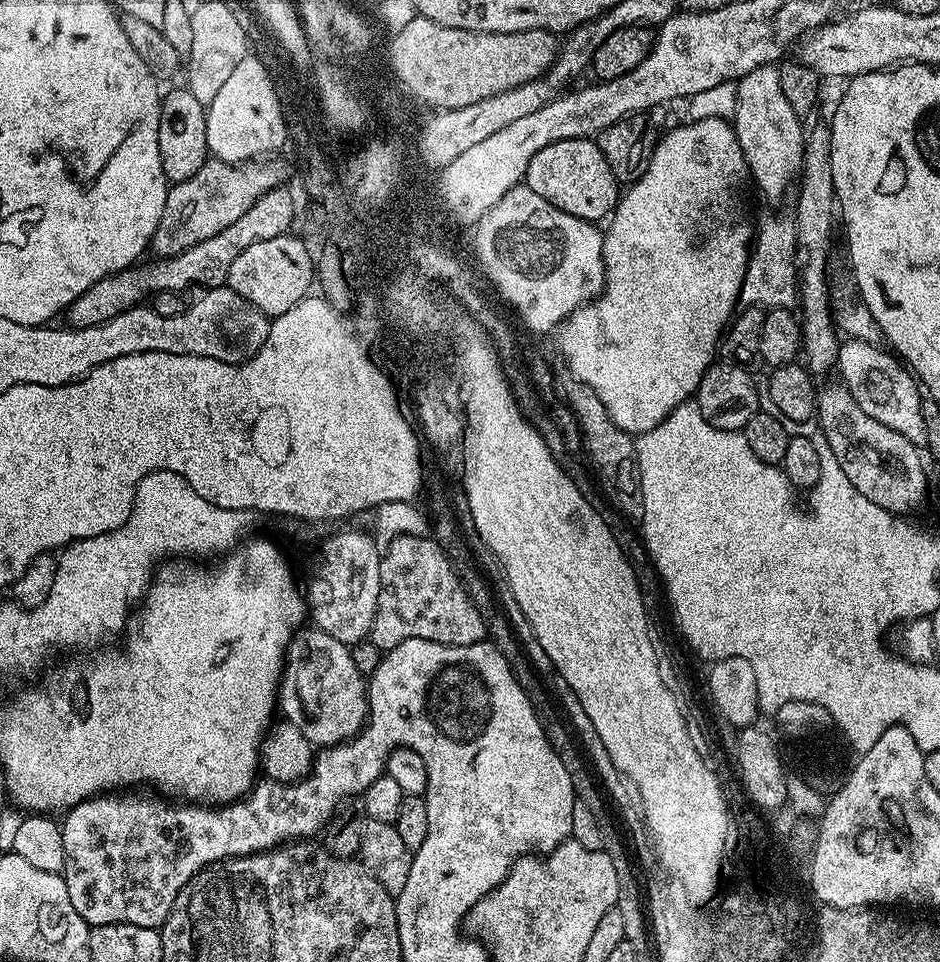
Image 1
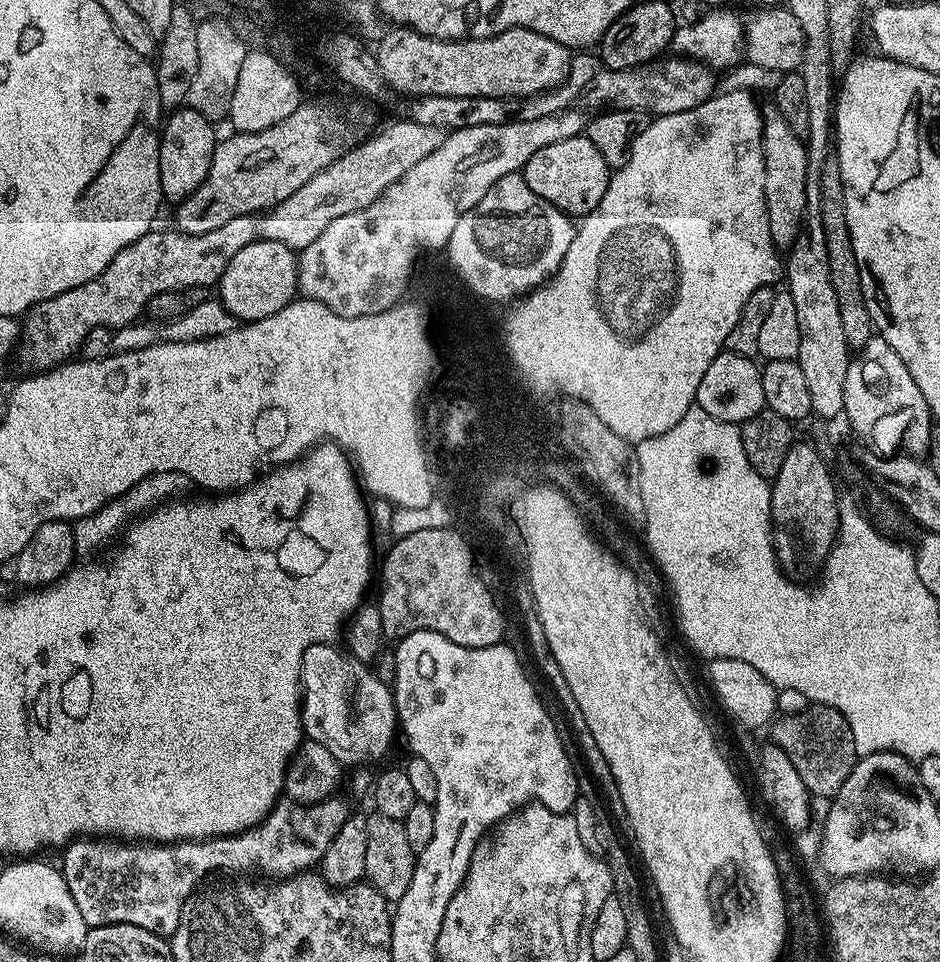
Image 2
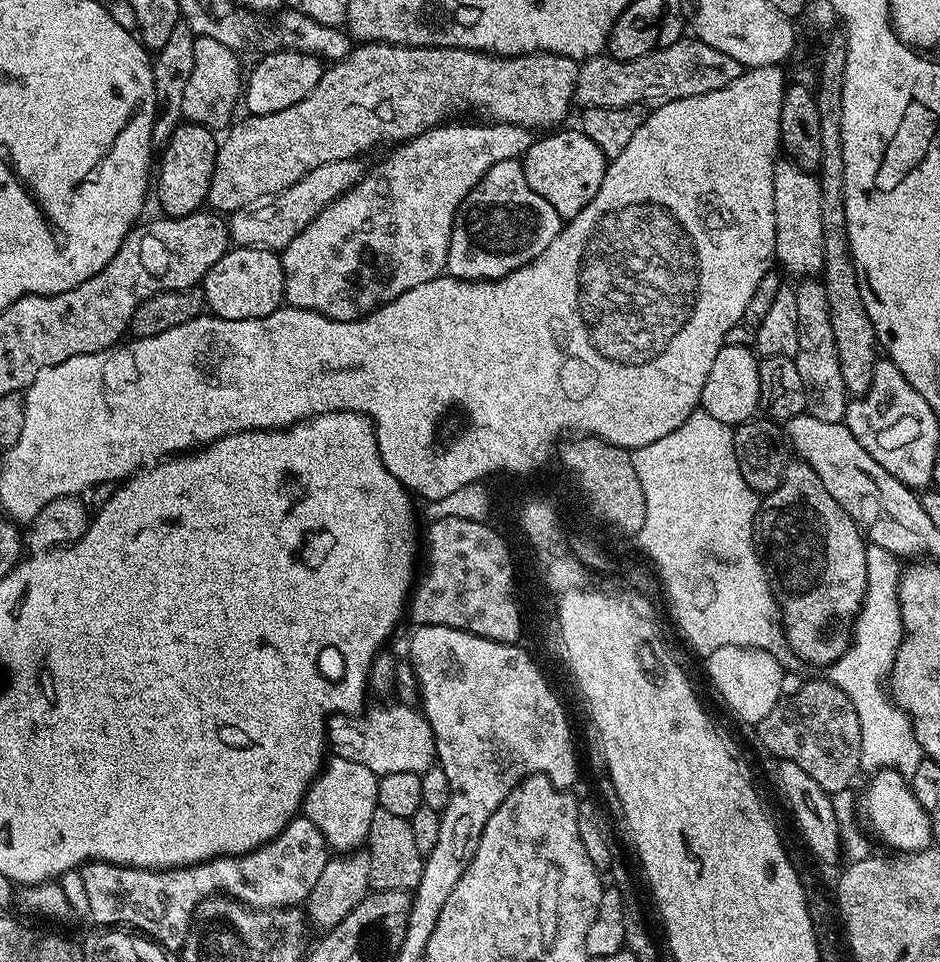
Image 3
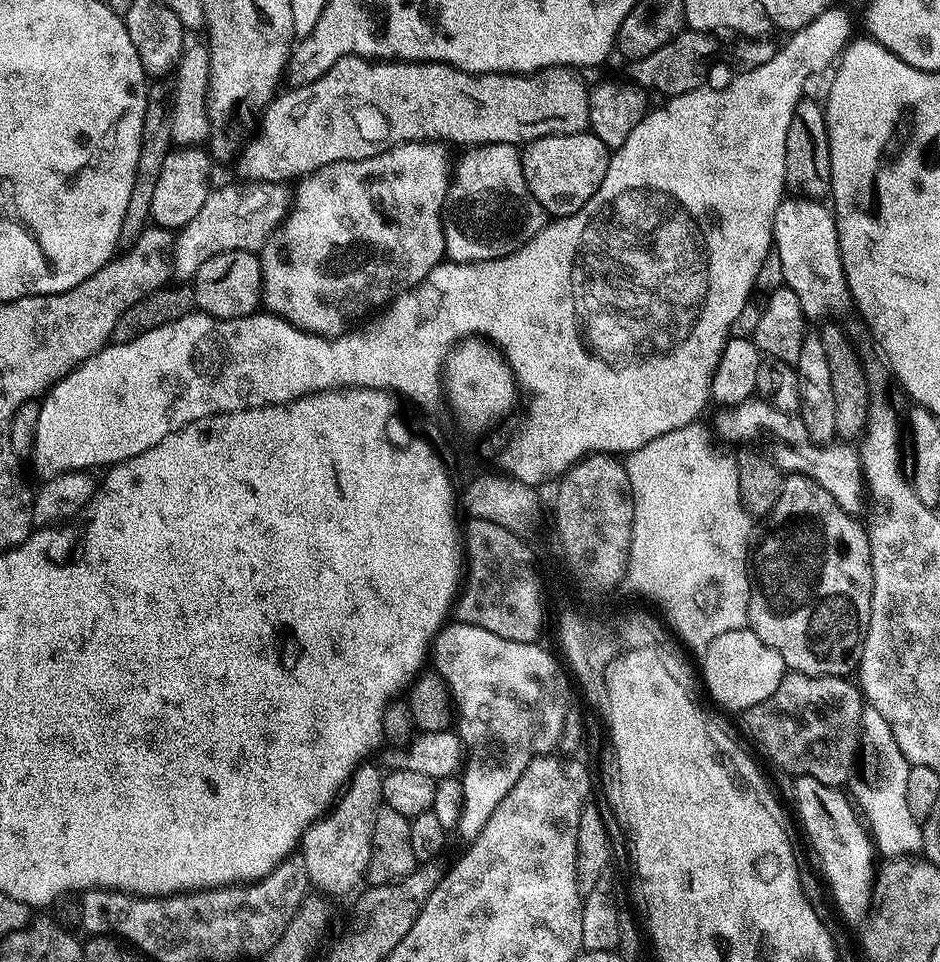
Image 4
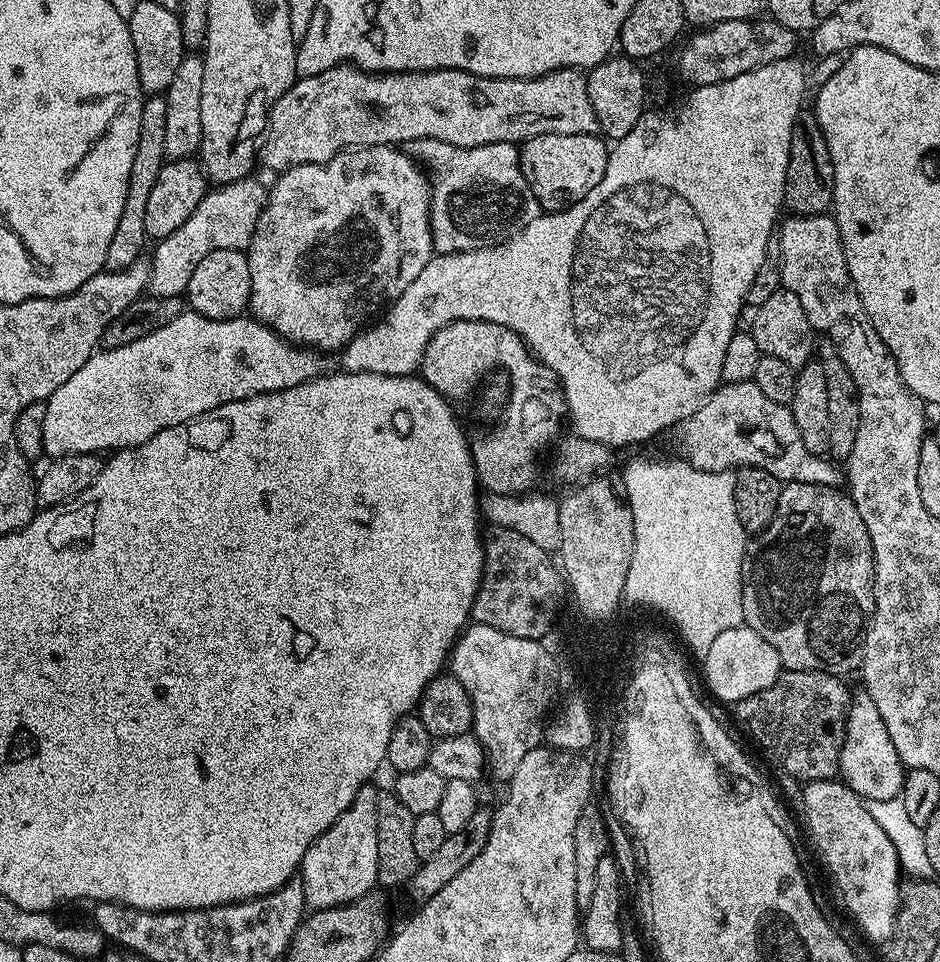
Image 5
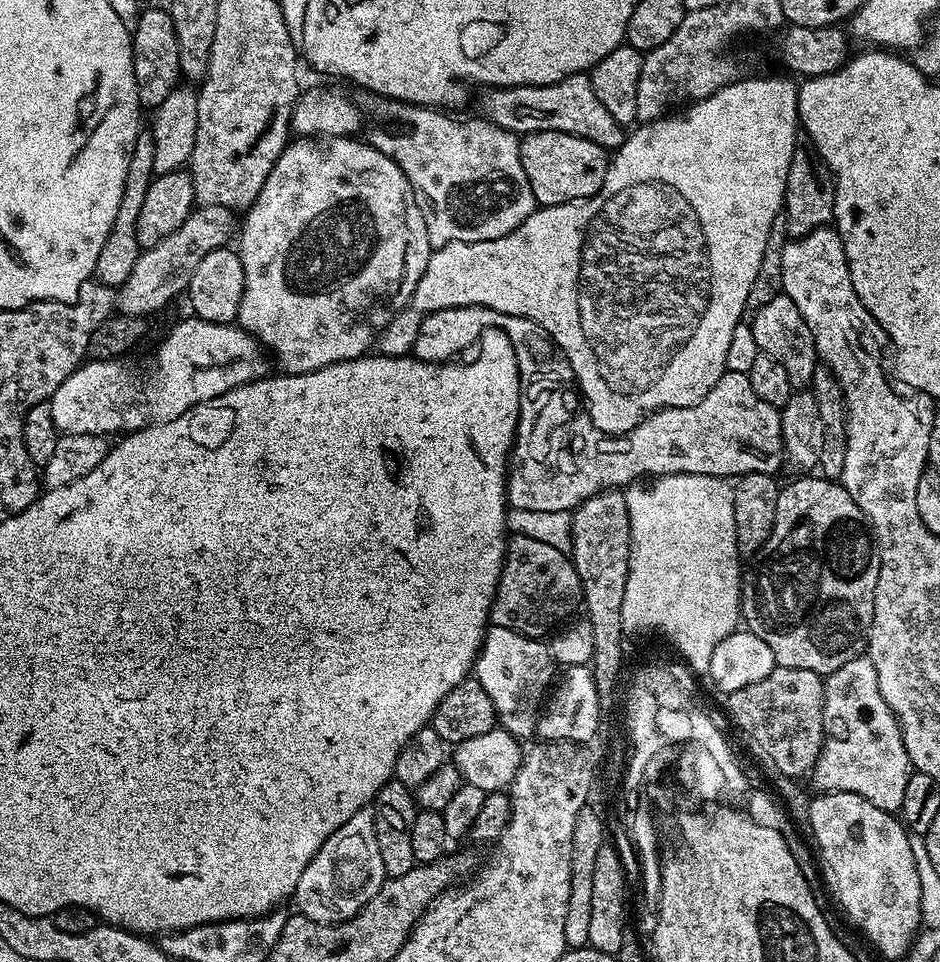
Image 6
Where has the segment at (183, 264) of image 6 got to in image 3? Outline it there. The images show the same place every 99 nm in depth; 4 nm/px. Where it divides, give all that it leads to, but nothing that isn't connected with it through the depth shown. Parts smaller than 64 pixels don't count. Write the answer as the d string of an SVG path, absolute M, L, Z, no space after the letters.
M363 159L339 160L326 162L314 170L310 170L298 182L294 182L286 190L269 196L251 208L240 208L227 217L230 229L230 240L233 245L241 248L271 248L283 250L330 202L337 200L343 192L348 192L364 177L366 164Z

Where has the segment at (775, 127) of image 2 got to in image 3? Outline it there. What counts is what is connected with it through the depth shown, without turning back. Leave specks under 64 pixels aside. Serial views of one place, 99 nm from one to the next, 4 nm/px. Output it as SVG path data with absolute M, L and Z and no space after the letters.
M780 158L774 170L774 230L776 231L776 260L795 278L816 278L824 271L822 254L822 194L819 179L802 170L794 161Z

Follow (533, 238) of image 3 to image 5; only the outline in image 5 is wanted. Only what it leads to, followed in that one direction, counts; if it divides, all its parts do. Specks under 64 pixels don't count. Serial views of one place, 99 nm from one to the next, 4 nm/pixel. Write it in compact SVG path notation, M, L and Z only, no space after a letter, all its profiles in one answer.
M434 138L411 140L406 151L430 173L430 207L428 217L432 227L432 247L437 253L469 252L489 248L510 240L530 222L541 215L540 203L534 198L530 186L520 169L520 153L515 144L487 144L473 148L459 148Z

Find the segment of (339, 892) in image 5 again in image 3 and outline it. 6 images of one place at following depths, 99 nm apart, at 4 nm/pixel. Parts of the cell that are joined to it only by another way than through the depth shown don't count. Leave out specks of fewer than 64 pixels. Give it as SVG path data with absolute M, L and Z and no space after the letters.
M329 755L325 759L320 772L312 780L312 785L308 787L308 792L304 795L302 812L310 822L314 822L314 826L318 826L318 830L322 830L324 841L333 853L347 854L359 849L367 841L370 818L374 818L376 809L380 806L378 802L379 781L380 777L374 774L374 770L366 770L366 766L361 766L359 762L354 762L350 758Z

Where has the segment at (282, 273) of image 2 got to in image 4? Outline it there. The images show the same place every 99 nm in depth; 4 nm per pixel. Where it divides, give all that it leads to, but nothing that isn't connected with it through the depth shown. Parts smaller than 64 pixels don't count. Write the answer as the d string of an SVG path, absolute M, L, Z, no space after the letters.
M230 250L222 254L214 254L214 258L206 258L206 262L198 266L190 283L196 295L196 308L214 318L233 320L250 316L262 304L264 278L260 257L254 252Z

